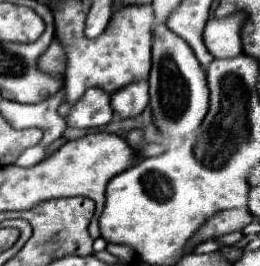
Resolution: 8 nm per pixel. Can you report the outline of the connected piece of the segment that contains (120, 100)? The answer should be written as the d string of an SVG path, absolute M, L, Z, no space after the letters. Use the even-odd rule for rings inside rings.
M133 81L131 85L125 85L123 89L117 89L115 95L111 95L111 105L123 119L137 117L147 107L147 103L147 81Z

